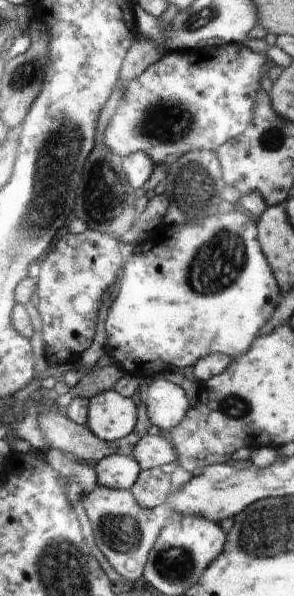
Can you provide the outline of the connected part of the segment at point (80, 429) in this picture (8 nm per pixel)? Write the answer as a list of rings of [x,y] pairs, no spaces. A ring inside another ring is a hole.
[[[143,386],[143,389],[141,389],[142,391],[138,392],[135,396],[138,403],[140,403],[140,407],[138,407],[138,423],[136,423],[136,427],[132,430],[132,437],[124,437],[124,441],[105,442],[98,439],[98,437],[90,431],[87,424],[82,425],[74,423],[70,418],[66,417],[62,409],[56,406],[40,407],[37,415],[38,427],[44,435],[44,439],[49,443],[50,448],[62,450],[66,455],[69,455],[74,459],[78,459],[82,463],[93,464],[100,461],[105,456],[112,454],[132,456],[133,448],[138,441],[144,437],[144,435],[148,434],[148,428],[152,425],[150,418],[148,417],[146,407],[146,397],[148,397],[147,388]]]

